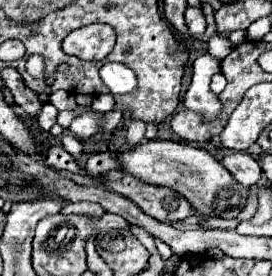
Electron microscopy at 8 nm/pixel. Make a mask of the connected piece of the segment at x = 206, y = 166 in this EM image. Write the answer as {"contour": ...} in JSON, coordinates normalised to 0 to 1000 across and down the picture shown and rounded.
{"contour":[[[533,511],[438,562],[438,583],[467,627],[555,670],[629,678],[665,699],[739,779],[783,779],[820,793],[871,786],[915,714],[908,678],[886,678],[857,634],[754,540],[724,540],[695,518],[643,511]]]}

